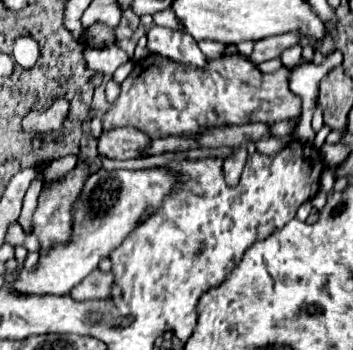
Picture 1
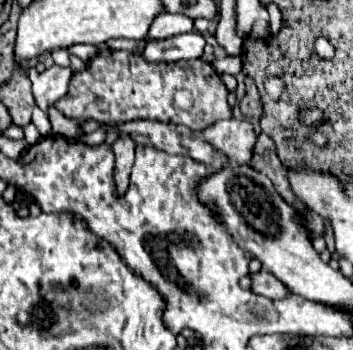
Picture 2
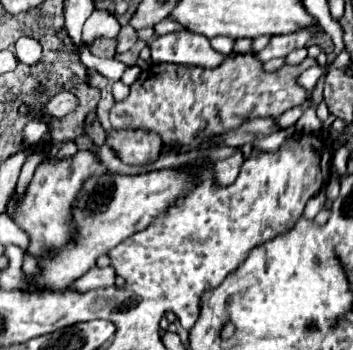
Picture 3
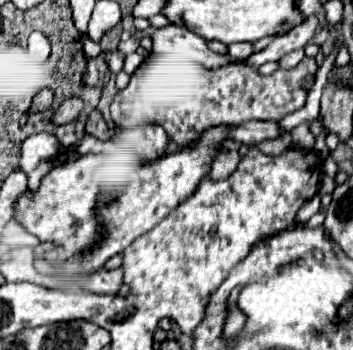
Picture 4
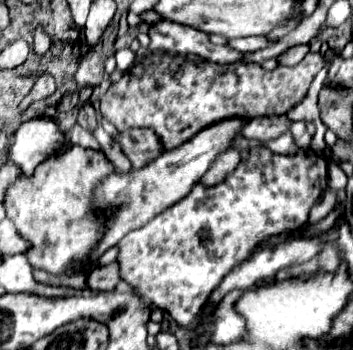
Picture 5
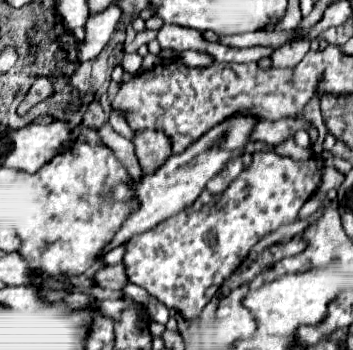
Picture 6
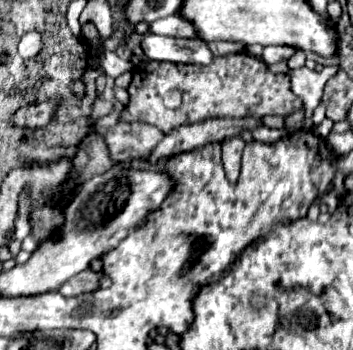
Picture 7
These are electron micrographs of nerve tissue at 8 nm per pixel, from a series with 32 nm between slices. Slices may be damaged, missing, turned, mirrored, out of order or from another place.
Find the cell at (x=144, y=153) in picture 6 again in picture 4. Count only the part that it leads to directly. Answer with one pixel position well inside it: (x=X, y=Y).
(x=148, y=142)

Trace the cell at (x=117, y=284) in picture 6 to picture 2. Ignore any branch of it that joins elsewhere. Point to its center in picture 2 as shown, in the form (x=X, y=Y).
(x=263, y=284)

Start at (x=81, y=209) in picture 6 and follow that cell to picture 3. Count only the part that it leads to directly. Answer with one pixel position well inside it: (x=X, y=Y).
(x=47, y=214)

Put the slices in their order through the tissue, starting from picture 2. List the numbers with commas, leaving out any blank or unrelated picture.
2, 7, 1, 3, 4, 5, 6

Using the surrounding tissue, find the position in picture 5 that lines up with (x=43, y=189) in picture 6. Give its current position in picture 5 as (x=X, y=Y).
(x=40, y=187)

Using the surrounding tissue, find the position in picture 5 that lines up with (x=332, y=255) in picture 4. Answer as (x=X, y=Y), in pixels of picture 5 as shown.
(x=344, y=259)

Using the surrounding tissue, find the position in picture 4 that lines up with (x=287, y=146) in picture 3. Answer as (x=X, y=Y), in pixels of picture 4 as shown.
(x=281, y=153)

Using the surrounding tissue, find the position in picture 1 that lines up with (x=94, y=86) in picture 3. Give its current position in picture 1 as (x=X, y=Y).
(x=89, y=85)

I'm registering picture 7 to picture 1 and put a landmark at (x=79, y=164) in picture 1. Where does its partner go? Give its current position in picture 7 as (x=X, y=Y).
(x=81, y=162)

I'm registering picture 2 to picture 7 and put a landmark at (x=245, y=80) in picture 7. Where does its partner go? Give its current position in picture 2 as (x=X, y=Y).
(x=110, y=81)

